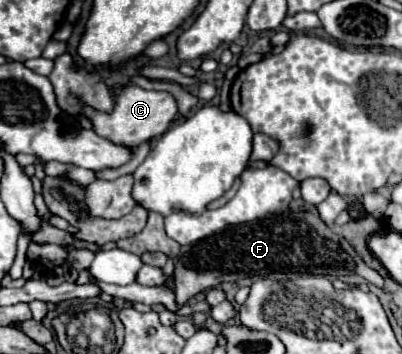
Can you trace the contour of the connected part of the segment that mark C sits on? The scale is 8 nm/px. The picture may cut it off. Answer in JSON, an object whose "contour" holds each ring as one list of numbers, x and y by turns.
{"contour":[[130,86,124,90,116,92,116,100,114,100,114,112,112,114,102,114,96,112,92,108,86,108,84,114,88,118,92,118,94,122,94,132,102,138,110,138,116,144,126,144,136,148,140,142,154,138,158,134,164,134,166,128,170,126,170,122,174,120,178,112,178,104,176,98,170,92,156,92,156,90,144,90,138,86]]}

